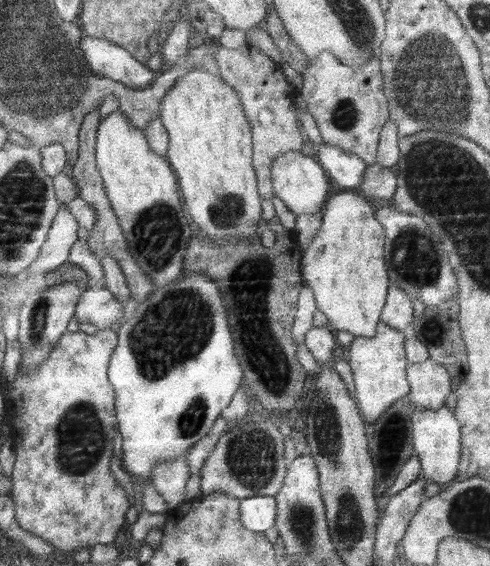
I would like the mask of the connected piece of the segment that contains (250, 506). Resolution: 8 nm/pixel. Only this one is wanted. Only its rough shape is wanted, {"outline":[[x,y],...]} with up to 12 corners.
{"outline":[[255,496],[242,505],[243,523],[264,534],[277,527],[277,497]]}

